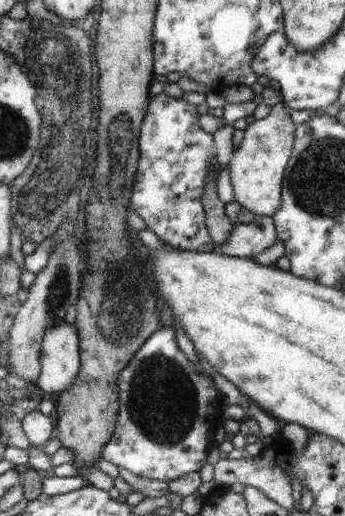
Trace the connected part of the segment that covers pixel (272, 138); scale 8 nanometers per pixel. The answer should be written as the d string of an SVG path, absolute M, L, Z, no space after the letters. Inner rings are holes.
M273 105L267 116L254 120L243 130L243 138L228 161L233 201L254 215L272 216L280 205L280 184L289 158L295 124L283 105Z

